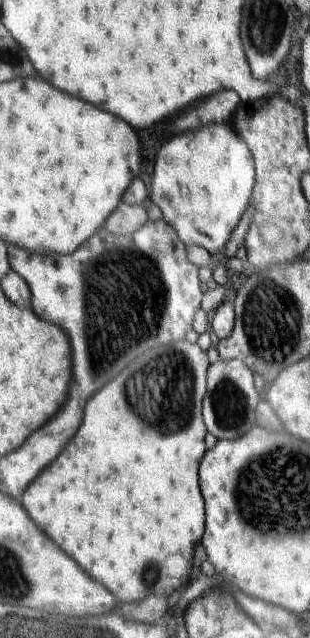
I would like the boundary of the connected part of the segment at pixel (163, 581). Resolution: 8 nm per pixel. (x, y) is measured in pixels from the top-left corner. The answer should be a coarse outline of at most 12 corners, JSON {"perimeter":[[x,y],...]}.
{"perimeter":[[150,348],[24,491],[118,602],[205,531],[206,351]]}

